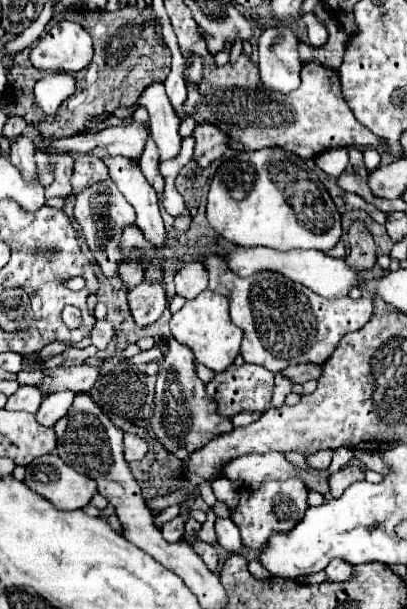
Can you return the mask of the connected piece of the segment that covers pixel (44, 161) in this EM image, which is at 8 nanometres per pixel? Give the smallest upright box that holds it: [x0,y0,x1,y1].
[34,151,52,187]

